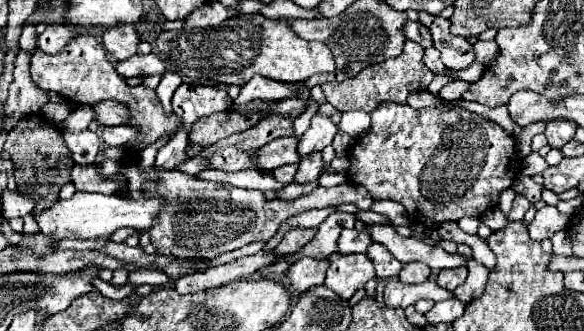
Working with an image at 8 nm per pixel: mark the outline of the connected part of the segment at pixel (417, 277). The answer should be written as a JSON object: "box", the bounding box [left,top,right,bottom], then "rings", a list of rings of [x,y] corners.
{"box":[399,262,431,284],"rings":[[[411,262],[411,264],[403,264],[399,280],[405,284],[421,284],[429,278],[429,274],[431,274],[429,266],[423,266],[419,262]]]}

